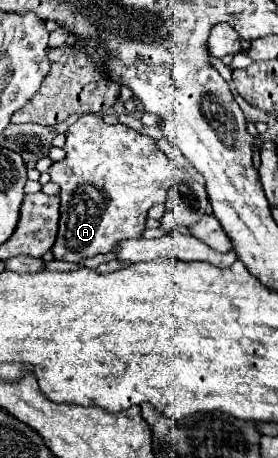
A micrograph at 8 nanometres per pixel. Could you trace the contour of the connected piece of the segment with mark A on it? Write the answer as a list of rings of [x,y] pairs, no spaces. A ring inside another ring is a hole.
[[[82,115],[76,123],[72,123],[66,131],[66,157],[62,161],[52,163],[50,177],[60,185],[60,229],[56,243],[52,247],[54,259],[60,261],[82,261],[86,257],[108,253],[122,239],[140,237],[146,221],[146,213],[152,205],[164,203],[168,187],[176,183],[174,163],[158,149],[156,141],[148,135],[142,135],[128,125],[114,123],[108,125],[98,115]]]

